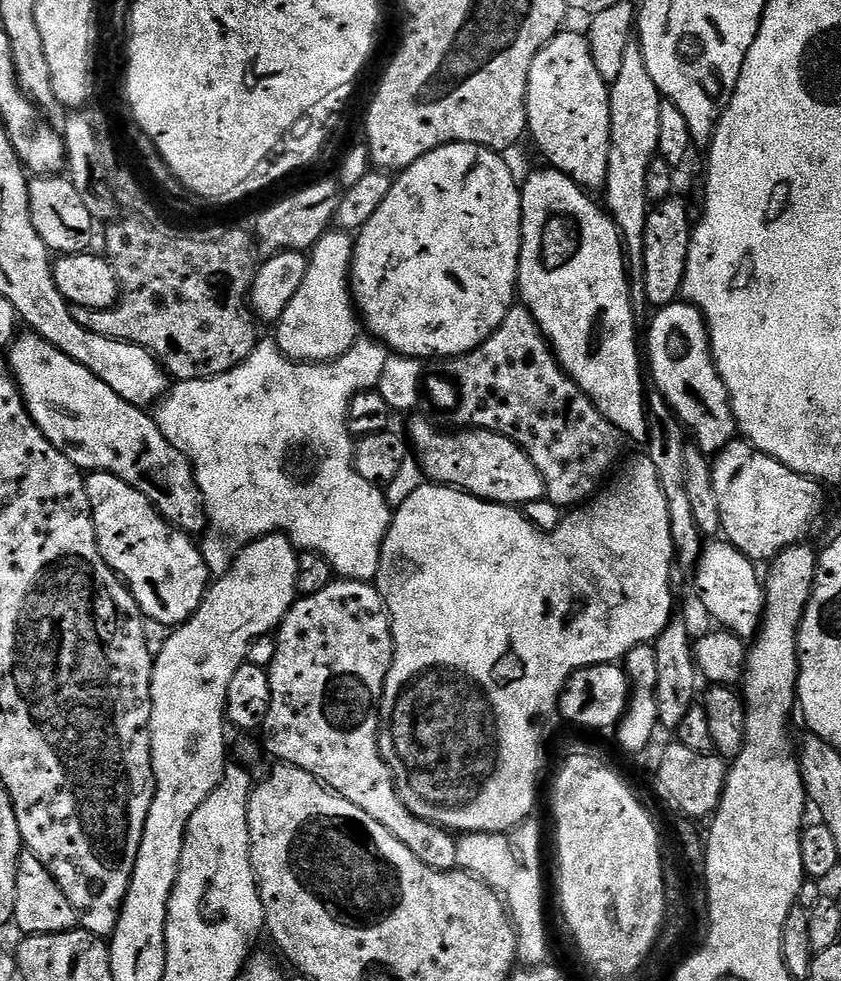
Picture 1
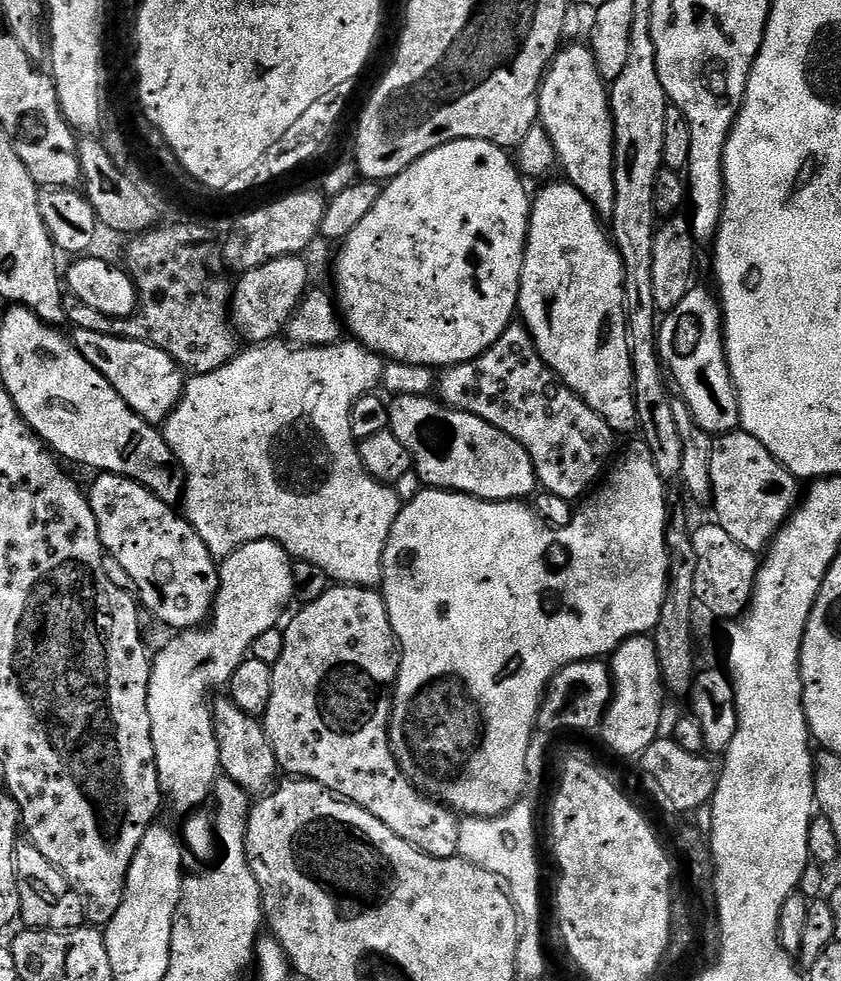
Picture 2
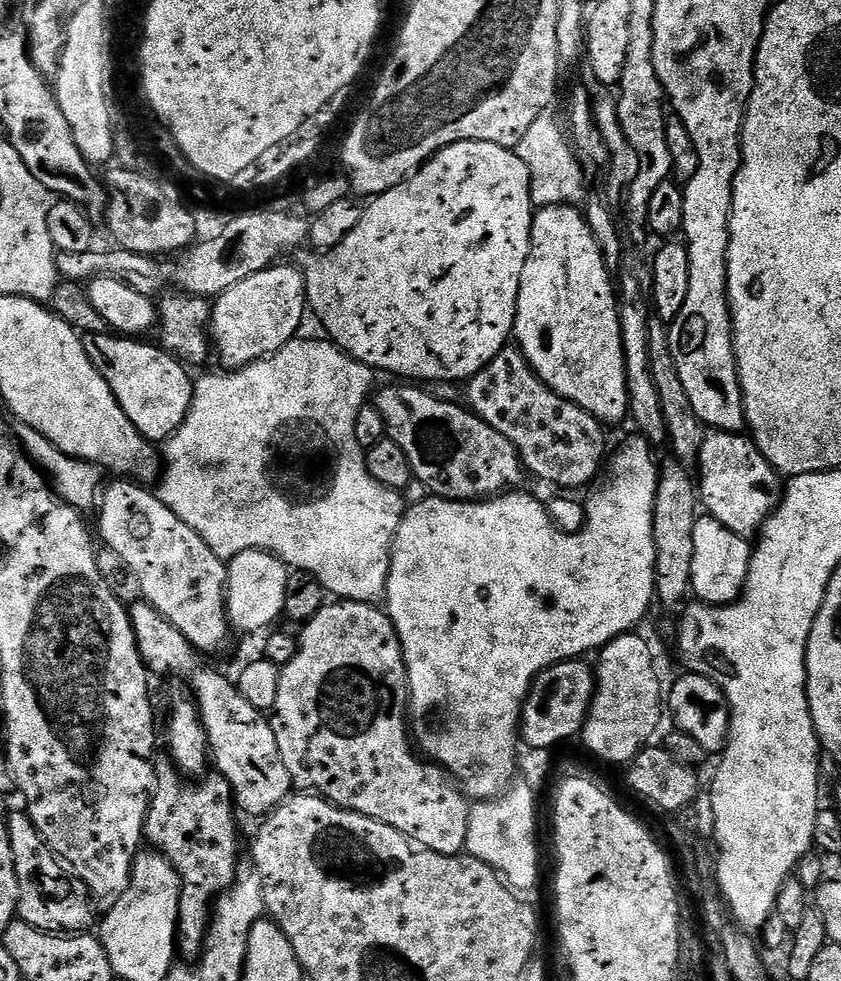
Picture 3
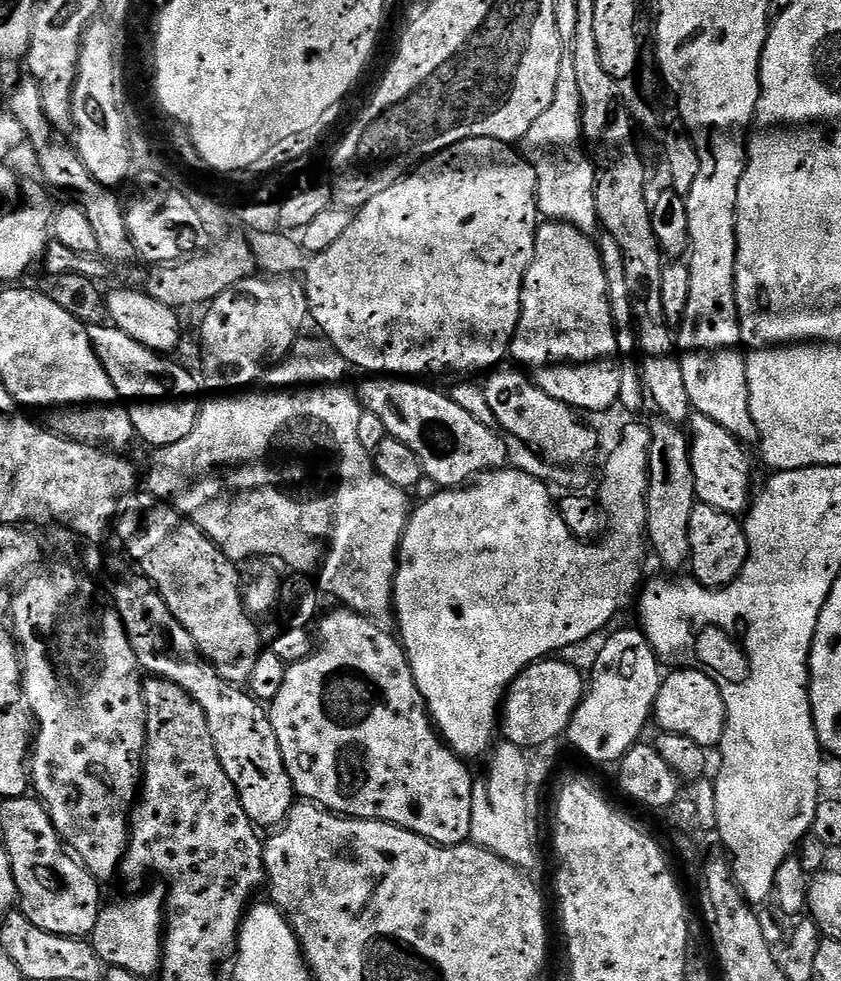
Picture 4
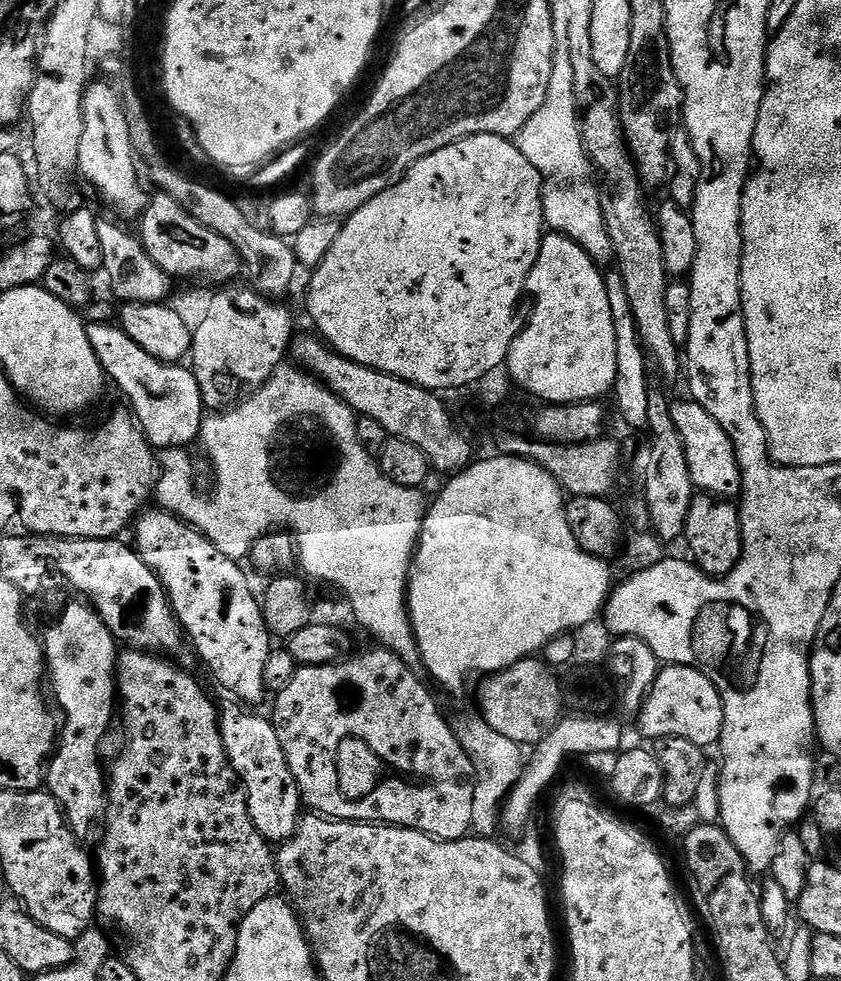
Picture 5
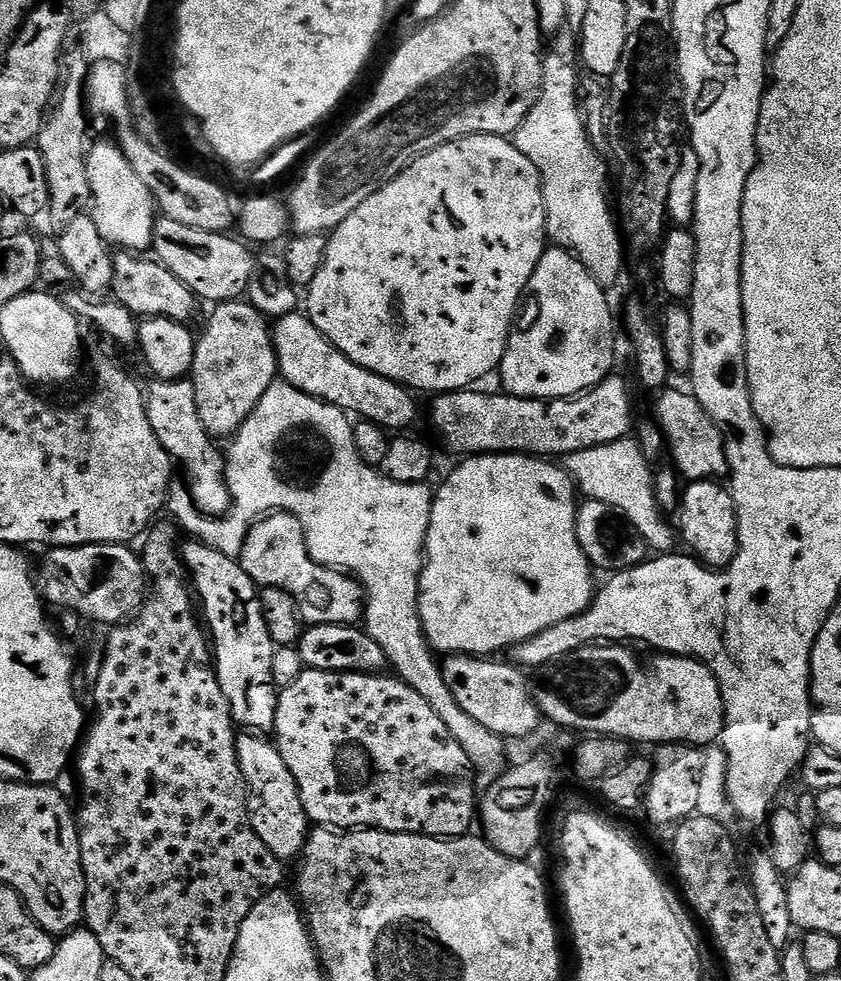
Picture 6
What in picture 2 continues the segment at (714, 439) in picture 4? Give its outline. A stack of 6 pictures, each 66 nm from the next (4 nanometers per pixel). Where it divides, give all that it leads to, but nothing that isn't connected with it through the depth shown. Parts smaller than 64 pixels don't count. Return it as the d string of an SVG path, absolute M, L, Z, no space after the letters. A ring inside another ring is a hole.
M743 430L726 432L715 437L710 454L710 482L712 483L711 507L716 508L715 523L720 524L722 530L726 530L726 534L730 534L734 542L738 542L738 546L757 554L763 553L772 543L772 539L798 504L797 477L788 472L786 466L779 464L774 454L770 454L770 450L766 450L766 446L758 442L758 438Z

